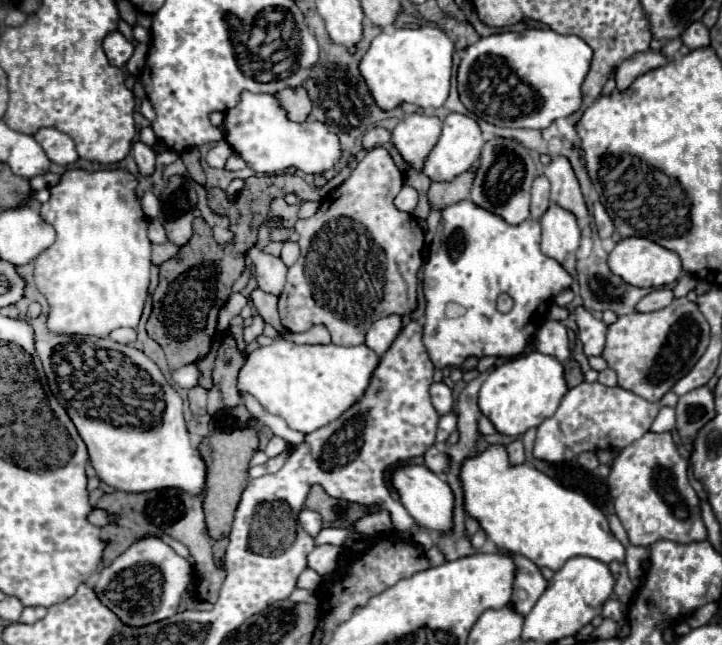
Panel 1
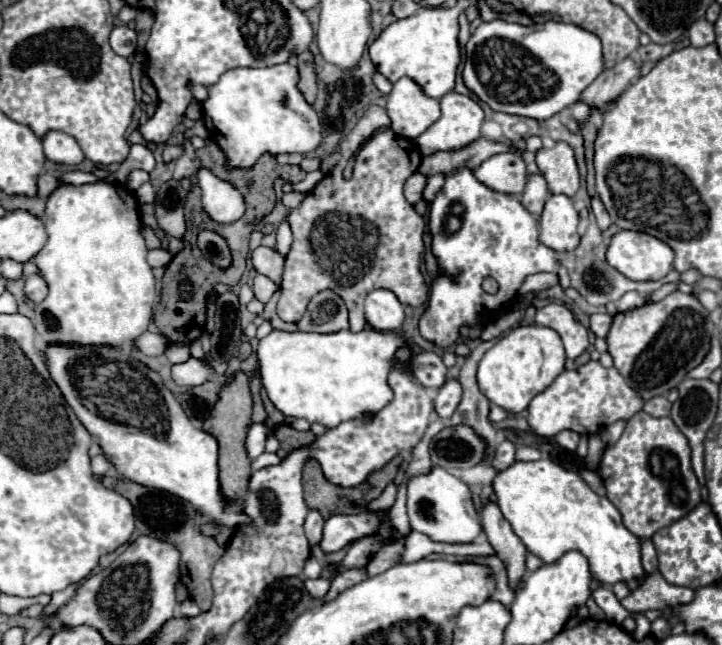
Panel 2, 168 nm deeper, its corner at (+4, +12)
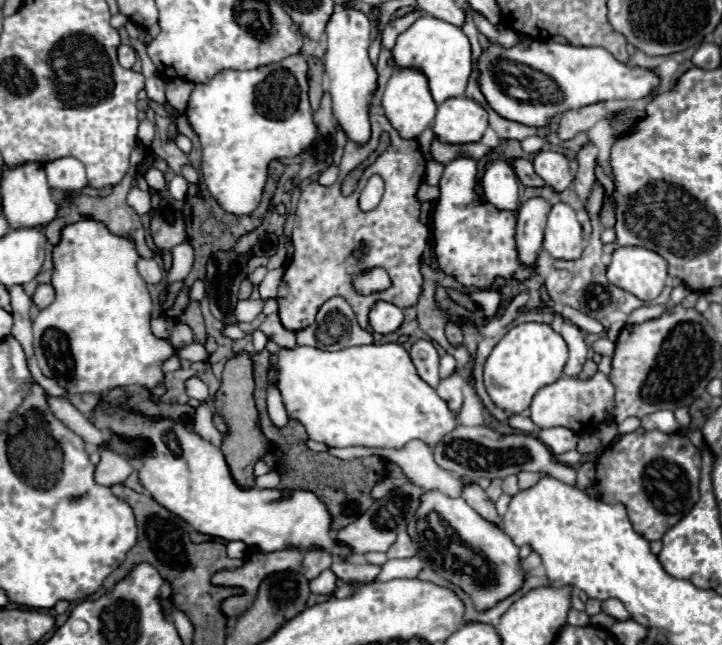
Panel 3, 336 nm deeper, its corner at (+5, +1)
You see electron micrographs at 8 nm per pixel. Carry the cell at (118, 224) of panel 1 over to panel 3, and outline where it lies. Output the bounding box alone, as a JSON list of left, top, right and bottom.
[32,219,174,395]

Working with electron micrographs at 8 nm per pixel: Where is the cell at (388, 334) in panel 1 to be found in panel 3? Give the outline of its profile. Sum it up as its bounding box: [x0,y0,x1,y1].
[370,303,404,333]

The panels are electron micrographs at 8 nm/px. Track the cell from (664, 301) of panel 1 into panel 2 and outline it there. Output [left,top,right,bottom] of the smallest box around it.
[617,292,649,312]

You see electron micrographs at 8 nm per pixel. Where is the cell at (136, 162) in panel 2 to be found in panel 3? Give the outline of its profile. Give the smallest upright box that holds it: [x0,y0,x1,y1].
[146,167,166,191]

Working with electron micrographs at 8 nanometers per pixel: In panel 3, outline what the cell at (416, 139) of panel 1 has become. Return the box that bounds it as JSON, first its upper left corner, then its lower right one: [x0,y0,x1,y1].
[382,67,436,139]

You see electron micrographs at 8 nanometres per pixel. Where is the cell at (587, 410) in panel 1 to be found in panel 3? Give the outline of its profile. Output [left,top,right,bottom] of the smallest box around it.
[530,373,614,435]

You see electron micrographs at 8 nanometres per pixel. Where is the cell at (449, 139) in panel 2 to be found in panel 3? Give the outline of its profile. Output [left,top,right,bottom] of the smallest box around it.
[434,97,488,143]

